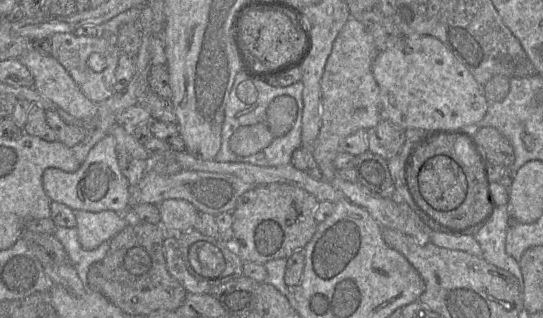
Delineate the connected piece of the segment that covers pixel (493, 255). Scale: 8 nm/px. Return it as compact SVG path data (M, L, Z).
M503 207L503 212L499 216L494 213L481 225L479 230L473 235L480 244L483 257L490 264L498 268L509 271L519 283L519 293L524 294L523 276L519 262L511 257L505 250L507 229L511 223L510 209Z

